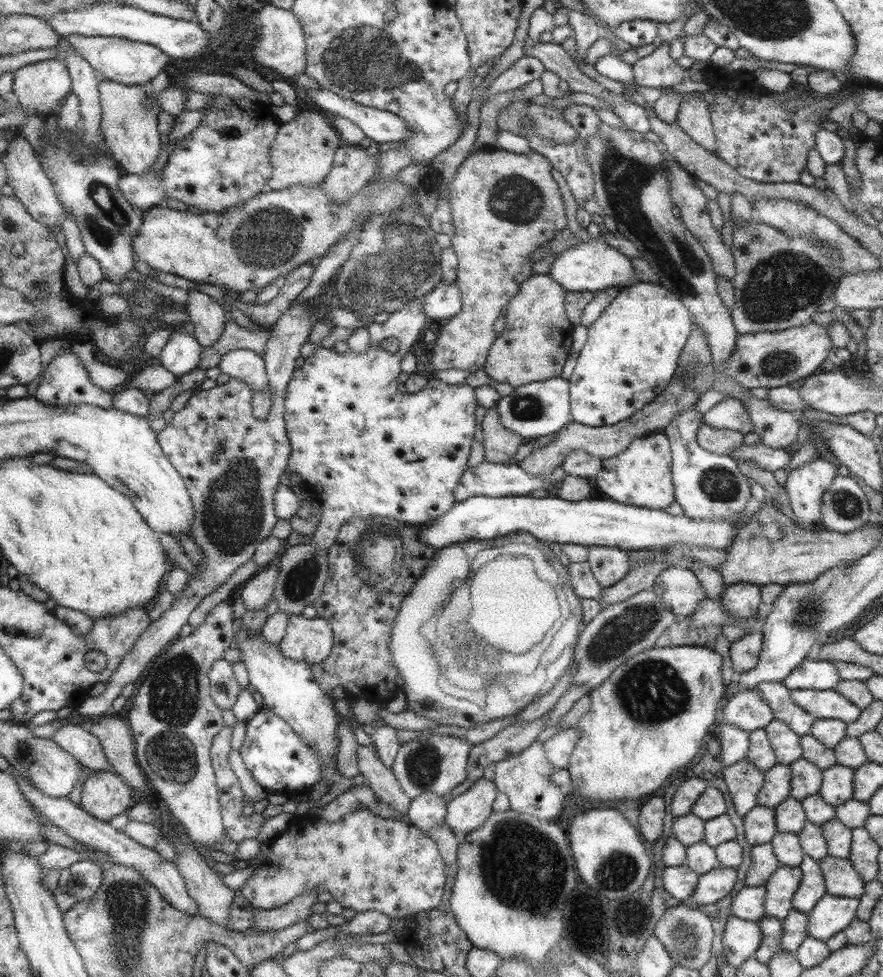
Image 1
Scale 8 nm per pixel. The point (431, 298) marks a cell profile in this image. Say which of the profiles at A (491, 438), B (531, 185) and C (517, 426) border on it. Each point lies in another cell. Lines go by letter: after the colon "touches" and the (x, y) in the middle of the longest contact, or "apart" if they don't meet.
A: apart
B: touches (460, 301)
C: apart

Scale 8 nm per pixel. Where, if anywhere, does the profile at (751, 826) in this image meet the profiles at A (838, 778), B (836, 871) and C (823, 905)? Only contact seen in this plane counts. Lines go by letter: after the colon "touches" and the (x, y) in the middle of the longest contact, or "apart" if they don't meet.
A: apart
B: apart
C: apart

